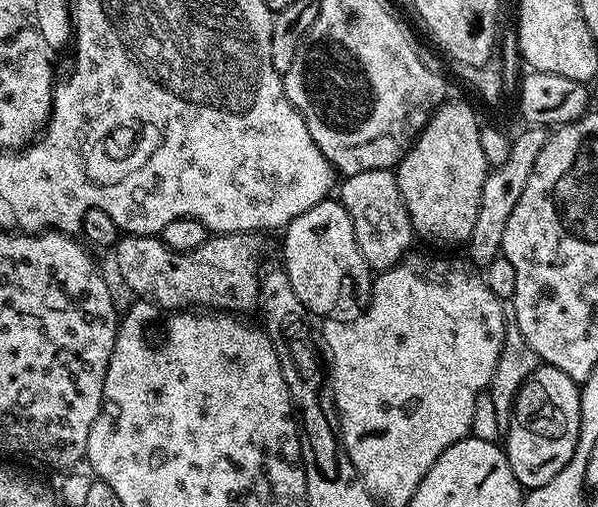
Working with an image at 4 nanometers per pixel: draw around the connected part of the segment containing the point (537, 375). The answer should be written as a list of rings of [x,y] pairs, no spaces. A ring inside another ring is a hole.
[[[543,364],[524,380],[511,408],[511,423],[505,426],[505,453],[520,486],[532,490],[553,480],[577,448],[579,386],[565,372]]]

